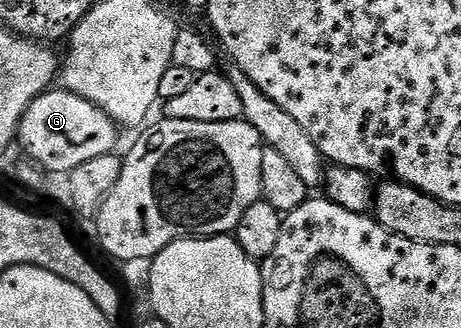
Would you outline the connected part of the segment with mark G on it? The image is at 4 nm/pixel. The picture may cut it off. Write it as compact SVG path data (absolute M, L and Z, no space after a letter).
M51 87L32 99L24 111L18 124L16 141L19 146L22 144L26 152L23 154L47 174L69 175L76 167L80 167L80 163L88 163L88 159L100 159L100 155L115 152L119 148L118 133L120 126L96 103L64 88Z

